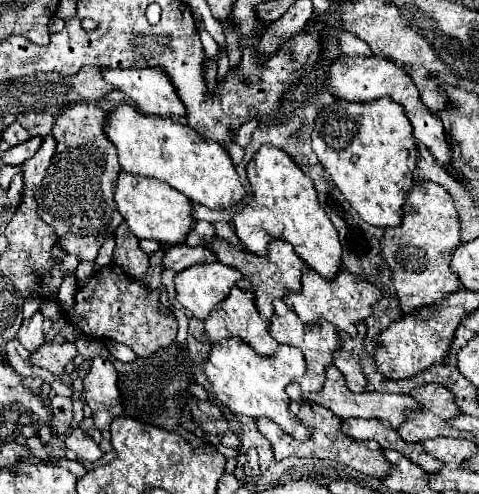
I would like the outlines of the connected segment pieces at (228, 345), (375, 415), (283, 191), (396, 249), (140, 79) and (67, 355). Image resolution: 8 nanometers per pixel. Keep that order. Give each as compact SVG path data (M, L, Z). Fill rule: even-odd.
M229 337L221 343L215 343L205 363L205 373L213 385L213 395L217 397L217 401L227 405L233 415L247 415L251 419L267 417L273 423L277 423L285 433L289 433L299 441L309 439L311 427L305 427L289 411L291 399L285 393L285 387L301 381L305 377L305 371L307 371L307 365L305 365L303 353L297 347L279 345L273 357L261 357L237 337Z
M329 367L327 369L327 381L325 381L323 391L319 395L307 395L307 399L327 407L329 411L333 411L341 419L351 419L351 417L359 417L359 419L385 419L385 421L391 423L393 429L399 429L401 423L407 419L407 409L409 411L423 411L423 407L419 403L415 403L415 399L411 395L393 395L393 393L377 393L377 391L351 393L347 389L347 385L345 385L343 373L337 367Z
M263 145L261 151L257 151L255 159L251 159L247 165L247 177L253 187L253 199L247 207L233 215L235 233L243 247L255 255L267 257L269 243L275 239L285 239L313 271L333 281L339 275L343 263L341 243L333 223L319 205L311 179L293 163L285 151L273 145Z
M415 181L411 191L407 193L403 223L395 229L385 229L385 237L381 243L383 257L389 263L393 285L405 313L413 313L415 309L425 305L435 305L445 295L463 289L463 283L451 269L451 257L459 245L461 227L455 199L437 183Z
M101 69L103 81L123 91L145 115L185 115L185 107L175 95L167 75L157 69Z
M65 341L63 345L43 345L39 351L31 353L31 363L51 371L57 379L65 375L65 365L77 357L75 343Z

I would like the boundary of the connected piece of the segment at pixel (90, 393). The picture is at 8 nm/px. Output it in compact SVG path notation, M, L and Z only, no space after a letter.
M93 359L91 371L83 379L83 399L93 411L97 429L107 431L111 421L121 417L121 397L117 389L117 371L107 359Z

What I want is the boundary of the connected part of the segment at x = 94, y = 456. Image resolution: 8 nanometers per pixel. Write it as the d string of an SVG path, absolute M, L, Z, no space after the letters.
M73 429L73 431L67 435L65 445L67 445L67 449L71 449L79 459L85 459L85 461L91 461L91 463L99 461L101 455L103 455L103 451L99 449L99 445L97 445L85 431L81 431L81 429Z

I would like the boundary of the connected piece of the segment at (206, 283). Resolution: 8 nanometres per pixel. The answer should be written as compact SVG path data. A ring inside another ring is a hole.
M207 263L187 267L185 271L177 273L175 289L177 301L187 307L197 319L207 319L211 311L227 299L233 285L237 285L243 275L227 267L223 263Z

